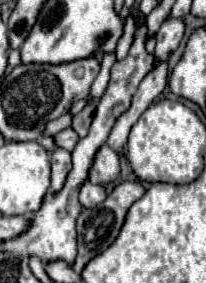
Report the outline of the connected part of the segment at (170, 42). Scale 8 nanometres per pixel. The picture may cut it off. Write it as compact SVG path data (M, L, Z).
M168 16L162 22L162 26L156 34L156 52L154 52L156 60L166 60L178 48L180 40L184 36L184 30L186 30L186 26L184 26L182 18Z

